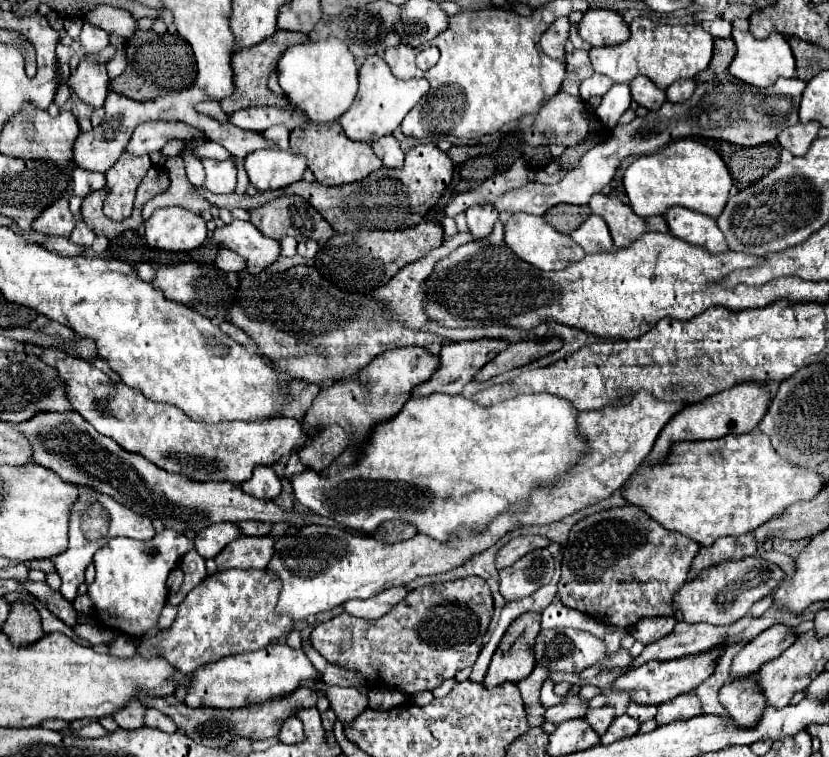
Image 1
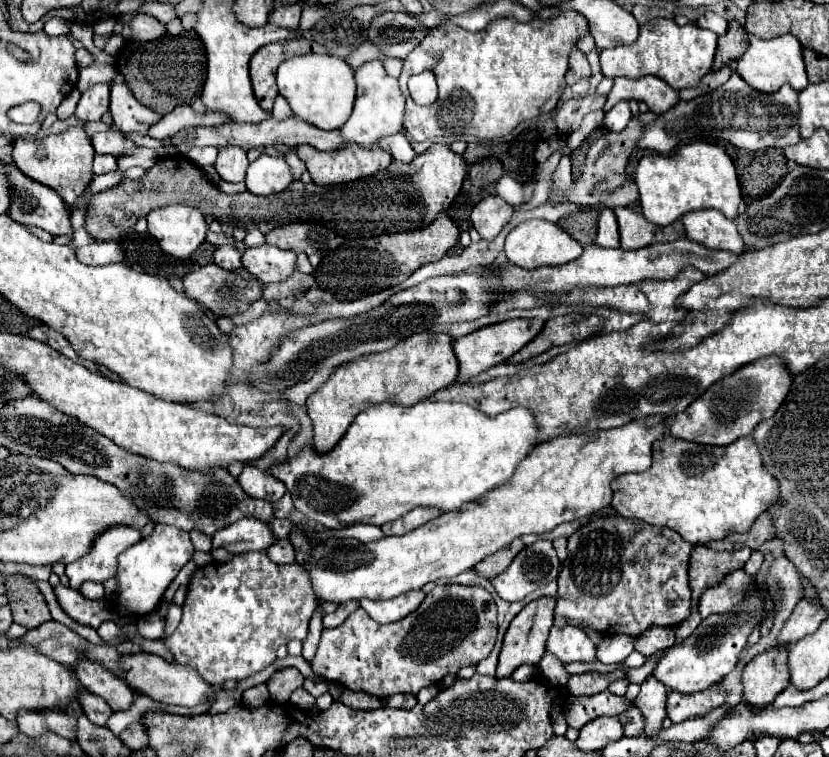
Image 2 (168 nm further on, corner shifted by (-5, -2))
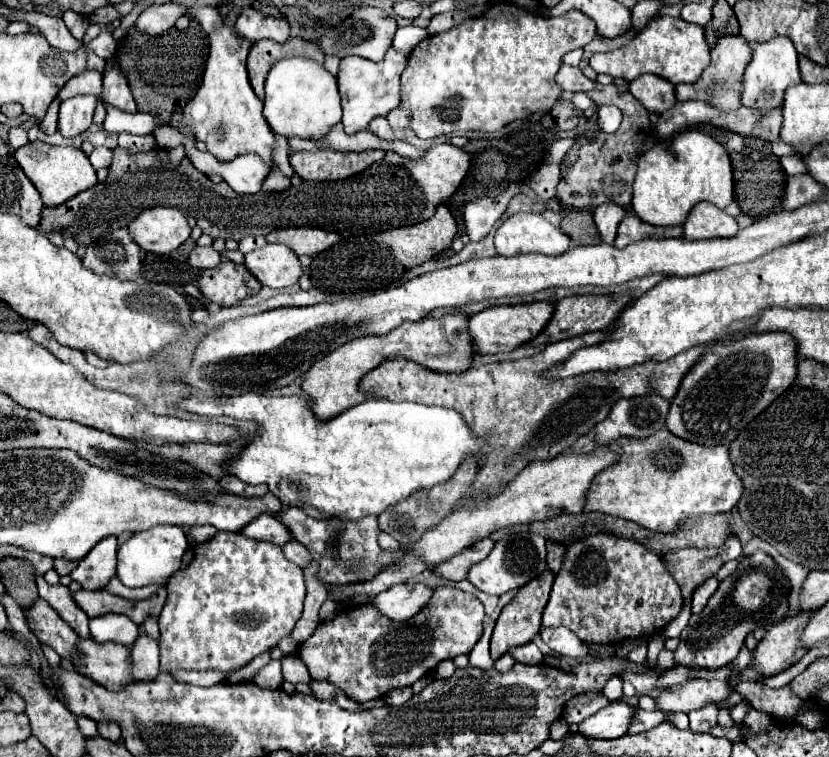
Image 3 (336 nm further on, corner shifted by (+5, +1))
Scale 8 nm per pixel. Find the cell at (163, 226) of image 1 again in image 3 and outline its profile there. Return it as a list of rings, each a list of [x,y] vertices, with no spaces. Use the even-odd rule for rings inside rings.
[[[178,208],[144,210],[128,228],[134,242],[152,254],[170,254],[190,238],[190,226]]]

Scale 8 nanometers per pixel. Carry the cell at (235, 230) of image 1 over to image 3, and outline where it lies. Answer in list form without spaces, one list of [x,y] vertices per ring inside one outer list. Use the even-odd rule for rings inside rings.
[[[266,244],[244,256],[244,266],[268,288],[286,288],[298,282],[302,266],[298,256],[284,244]]]

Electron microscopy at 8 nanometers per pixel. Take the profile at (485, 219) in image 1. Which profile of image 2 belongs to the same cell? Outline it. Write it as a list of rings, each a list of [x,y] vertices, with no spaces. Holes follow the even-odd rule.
[[[486,197],[472,209],[472,225],[482,239],[492,241],[514,215],[514,207],[502,197]]]

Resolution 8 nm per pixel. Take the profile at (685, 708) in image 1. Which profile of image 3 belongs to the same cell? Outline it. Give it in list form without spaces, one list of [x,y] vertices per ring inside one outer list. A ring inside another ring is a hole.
[[[694,678],[688,680],[686,684],[674,686],[664,690],[656,698],[656,708],[660,712],[692,712],[698,710],[710,702],[718,704],[728,698],[730,686],[724,680],[704,680],[704,678]]]

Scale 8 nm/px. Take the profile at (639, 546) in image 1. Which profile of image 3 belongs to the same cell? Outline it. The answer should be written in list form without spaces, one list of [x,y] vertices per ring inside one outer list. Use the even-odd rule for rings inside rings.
[[[596,534],[580,538],[576,544],[566,548],[562,568],[554,578],[550,600],[544,608],[542,626],[566,626],[586,644],[620,644],[628,638],[638,638],[640,634],[652,634],[664,628],[672,618],[678,616],[682,608],[680,586],[666,570],[660,556],[648,552],[640,542],[612,536]]]

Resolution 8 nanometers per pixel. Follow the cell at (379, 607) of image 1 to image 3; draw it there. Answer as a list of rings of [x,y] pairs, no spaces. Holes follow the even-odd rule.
[[[396,584],[370,598],[366,604],[374,606],[390,620],[408,620],[410,616],[420,612],[420,608],[430,600],[430,596],[432,590],[424,584]]]

